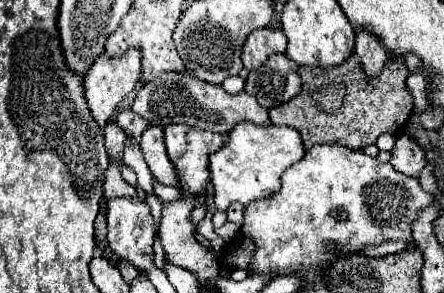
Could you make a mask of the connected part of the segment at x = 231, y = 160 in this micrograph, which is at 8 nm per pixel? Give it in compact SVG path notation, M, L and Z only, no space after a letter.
M247 120L229 130L227 144L209 154L209 174L217 210L227 210L231 202L249 204L269 198L281 188L281 174L305 156L305 148L297 130L289 126L255 126Z

